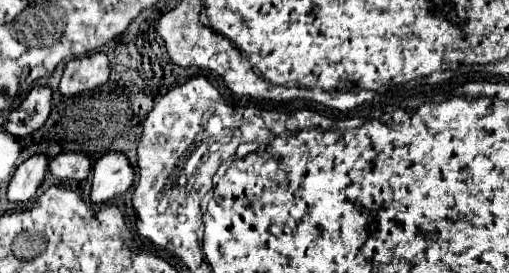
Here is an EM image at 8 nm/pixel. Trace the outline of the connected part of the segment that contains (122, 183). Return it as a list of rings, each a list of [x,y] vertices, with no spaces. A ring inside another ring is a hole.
[[[106,152],[94,164],[94,178],[90,188],[92,204],[106,204],[122,196],[134,182],[134,170],[122,152]]]

